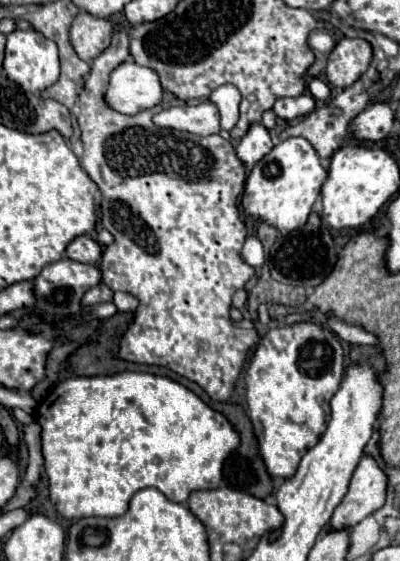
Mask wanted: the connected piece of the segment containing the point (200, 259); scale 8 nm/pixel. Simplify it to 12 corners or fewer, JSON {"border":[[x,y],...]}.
{"border":[[125,31],[79,95],[117,357],[227,403],[255,331],[229,319],[245,165],[105,103]]}

